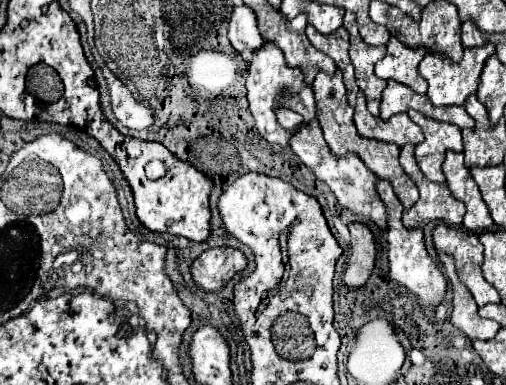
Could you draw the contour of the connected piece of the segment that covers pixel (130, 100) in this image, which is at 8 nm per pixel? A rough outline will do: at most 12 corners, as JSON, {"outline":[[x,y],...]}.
{"outline":[[100,62],[116,118],[132,130],[150,128],[154,112]]}

